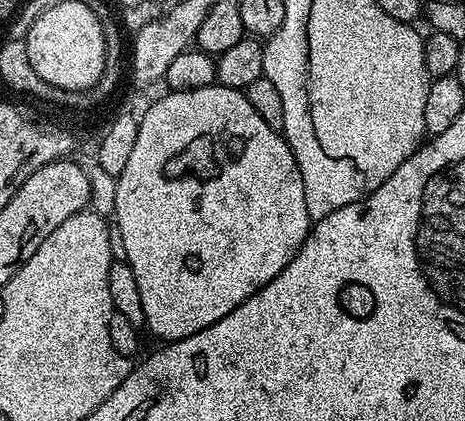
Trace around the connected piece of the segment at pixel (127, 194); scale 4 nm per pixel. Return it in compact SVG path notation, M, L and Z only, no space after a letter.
M221 84L210 85L209 87L197 87L193 91L167 91L160 101L155 101L148 107L139 117L139 130L137 131L137 143L133 146L133 152L129 154L129 159L125 163L125 171L121 171L121 175L114 178L115 185L115 221L113 217L113 225L117 230L117 241L123 244L122 256L125 258L127 265L133 267L133 276L137 279L137 287L141 290L141 307L145 307L145 319L147 320L146 328L151 329L151 333L155 337L160 337L160 342L180 341L189 335L197 335L197 331L205 331L205 327L209 327L213 323L217 323L221 319L225 319L225 315L229 315L229 311L233 311L241 303L245 303L245 299L249 299L257 291L261 291L261 287L265 287L272 281L283 268L292 261L297 255L297 251L305 243L307 234L311 231L313 224L307 204L305 203L305 183L301 179L301 171L297 167L297 159L293 155L293 151L287 145L287 138L282 132L273 127L269 127L269 123L265 123L265 119L261 119L261 115L257 115L257 110L249 103L246 92L242 89L230 89Z

